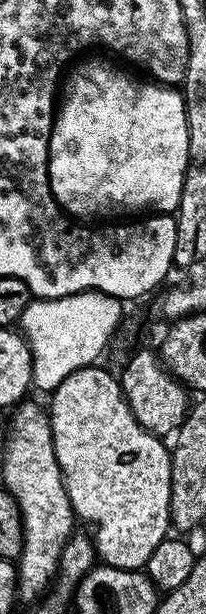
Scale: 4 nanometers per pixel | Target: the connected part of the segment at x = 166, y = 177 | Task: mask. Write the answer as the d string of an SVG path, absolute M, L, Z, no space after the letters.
M77 62L70 67L71 75L69 75L70 70L66 75L67 83L65 83L66 78L62 83L61 97L58 99L51 123L51 149L47 159L47 175L51 177L51 195L55 197L55 201L75 220L119 220L124 216L143 216L148 212L171 214L178 210L181 184L189 165L189 132L185 124L185 104L182 93L176 87L164 86L154 80L138 82L133 75L126 74L122 70L124 69L122 65L114 66L111 62Z

